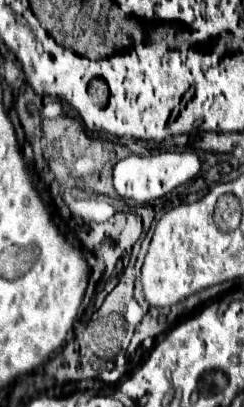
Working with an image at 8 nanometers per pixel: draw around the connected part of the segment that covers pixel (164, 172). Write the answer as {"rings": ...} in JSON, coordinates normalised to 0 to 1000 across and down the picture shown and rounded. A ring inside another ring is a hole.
{"rings":[[[631,371],[586,381],[541,381],[512,393],[488,393],[463,418],[463,457],[488,486],[553,491],[553,501],[611,501],[635,496],[742,452],[775,447],[816,423],[816,388],[799,373],[701,378],[693,371]]]}

